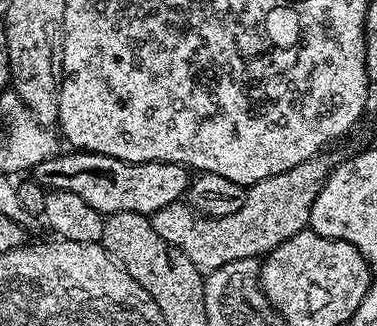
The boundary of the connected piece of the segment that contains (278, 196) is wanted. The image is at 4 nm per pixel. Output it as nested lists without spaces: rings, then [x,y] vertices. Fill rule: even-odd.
[[[329,153],[314,154],[312,158],[303,160],[301,164],[295,164],[295,168],[279,176],[267,176],[267,180],[259,180],[255,185],[248,187],[243,200],[243,208],[239,208],[239,212],[231,212],[231,216],[219,216],[218,218],[198,216],[188,201],[182,200],[175,204],[167,204],[167,208],[159,208],[159,212],[148,215],[151,228],[155,228],[155,232],[159,232],[163,240],[167,240],[175,248],[184,252],[191,260],[191,264],[195,264],[202,272],[218,270],[223,268],[223,264],[231,264],[235,260],[260,259],[270,254],[283,240],[289,240],[291,236],[295,236],[300,230],[309,226],[315,196],[319,196],[323,184],[328,180],[330,172],[334,170],[339,161],[338,155]]]

